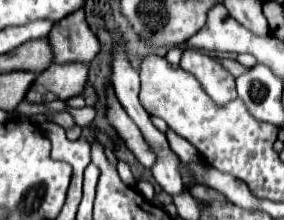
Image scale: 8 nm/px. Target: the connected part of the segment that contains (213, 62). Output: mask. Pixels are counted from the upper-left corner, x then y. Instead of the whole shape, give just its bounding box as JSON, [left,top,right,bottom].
[181,48,237,106]

